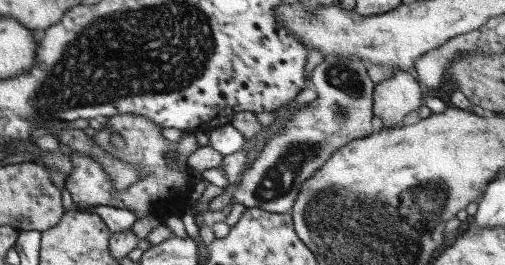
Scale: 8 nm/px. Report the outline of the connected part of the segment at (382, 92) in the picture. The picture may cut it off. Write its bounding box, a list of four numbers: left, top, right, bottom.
[373,71,425,129]

